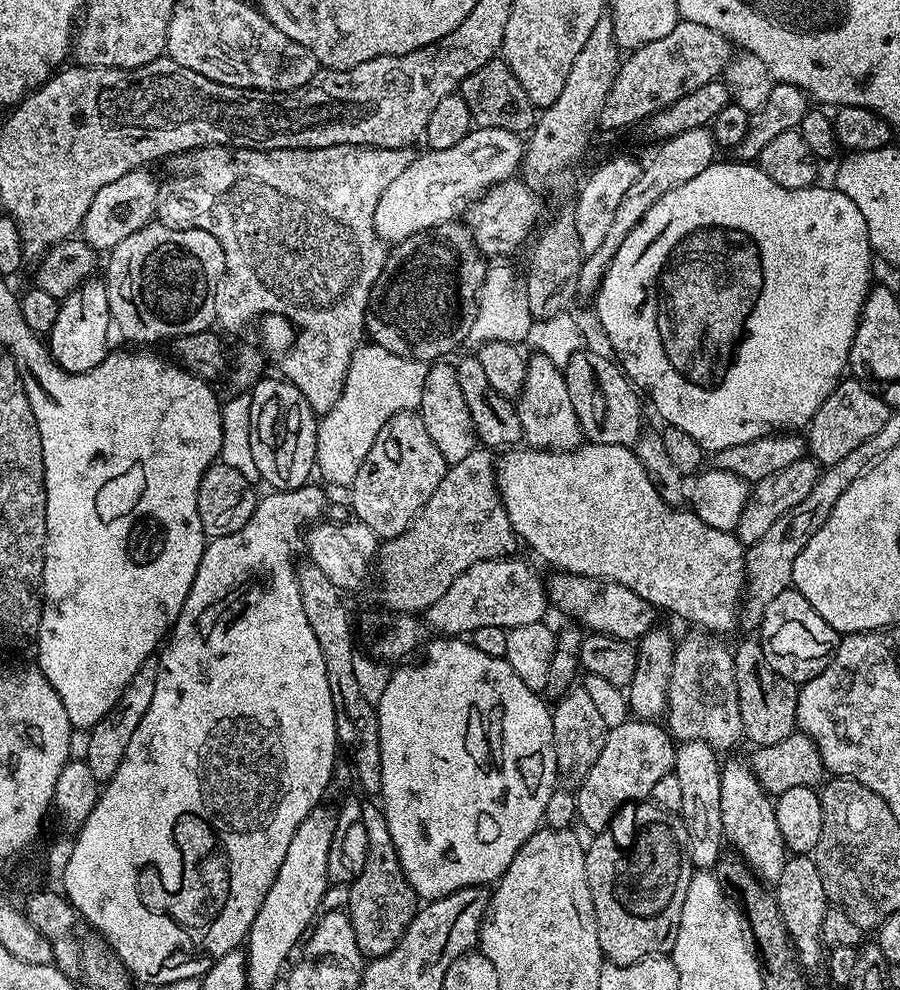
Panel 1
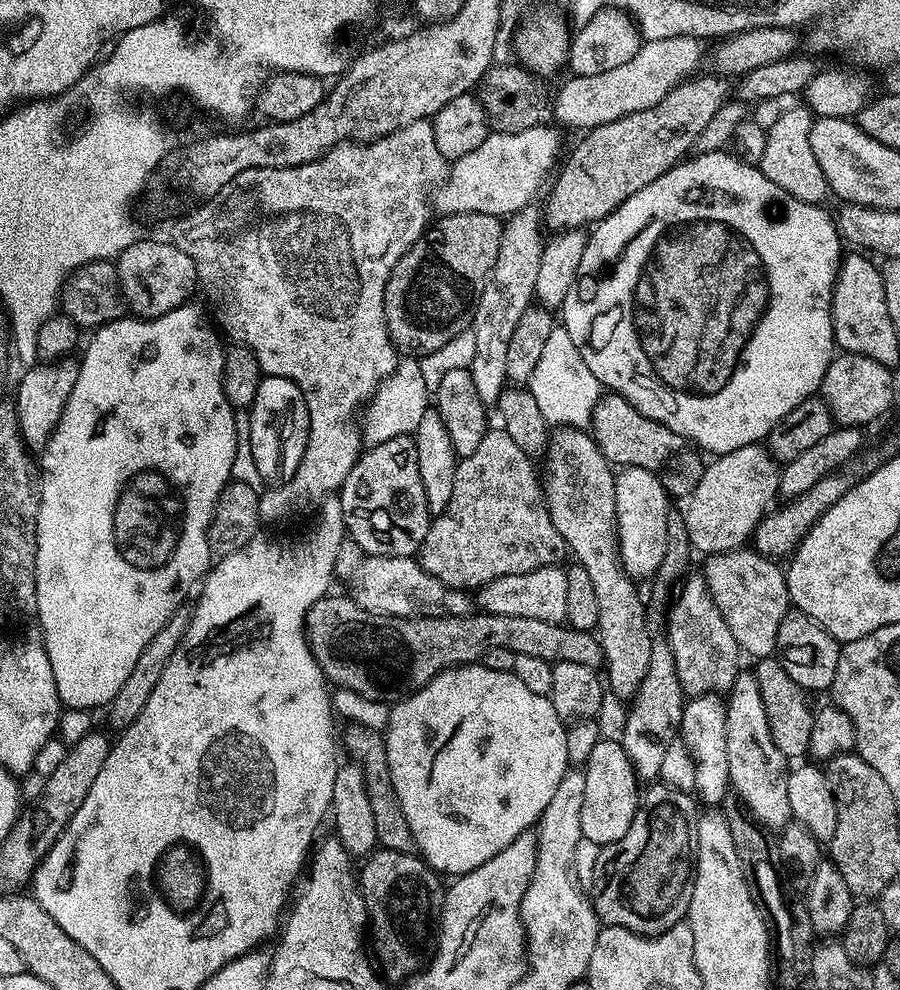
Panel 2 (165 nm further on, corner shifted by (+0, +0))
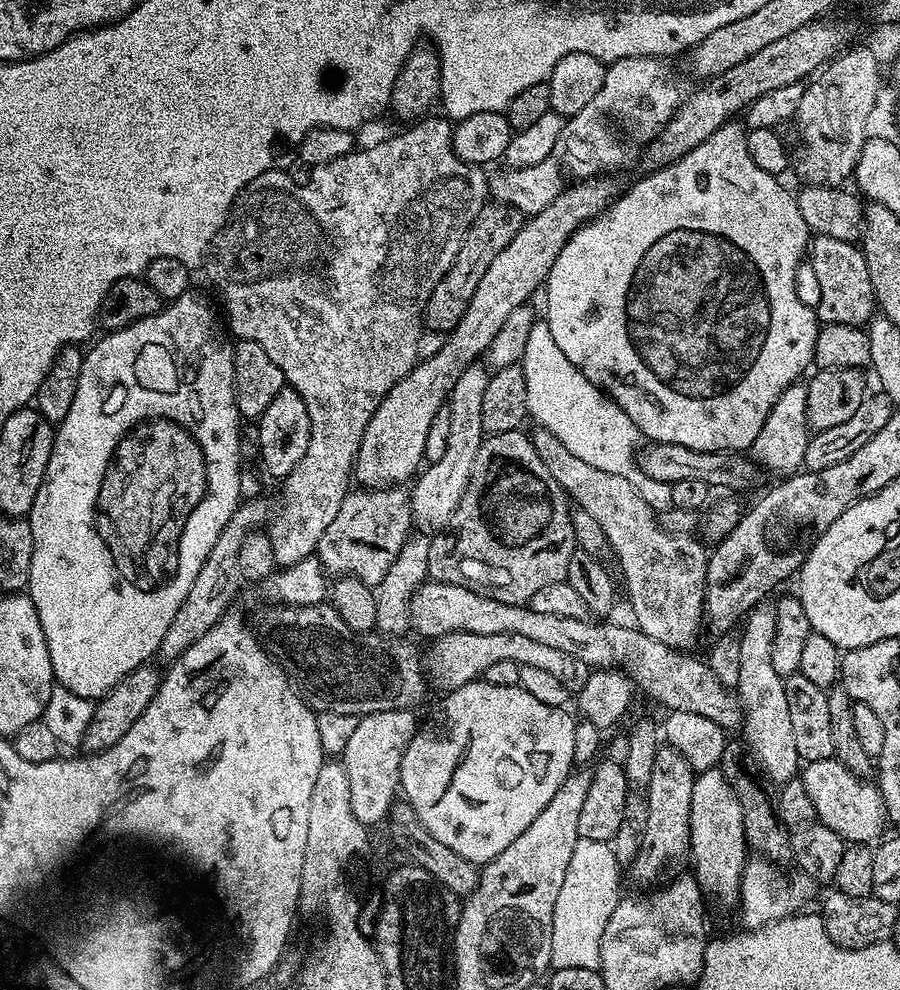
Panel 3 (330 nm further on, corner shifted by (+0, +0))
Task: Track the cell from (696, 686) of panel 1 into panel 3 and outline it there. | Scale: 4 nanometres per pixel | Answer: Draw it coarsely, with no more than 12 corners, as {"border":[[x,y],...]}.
{"border":[[533,429],[550,478],[590,510],[635,627],[688,647],[709,553],[663,527],[626,478]]}

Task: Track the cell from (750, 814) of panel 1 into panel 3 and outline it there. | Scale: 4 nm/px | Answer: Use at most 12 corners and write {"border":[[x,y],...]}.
{"border":[[768,602],[739,633],[742,740],[779,786],[797,779],[784,677]]}

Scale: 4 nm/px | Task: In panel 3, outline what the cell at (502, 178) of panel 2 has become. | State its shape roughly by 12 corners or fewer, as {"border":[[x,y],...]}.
{"border":[[611,61],[550,154],[490,180],[546,210],[577,181],[639,161],[682,103],[667,63]]}

